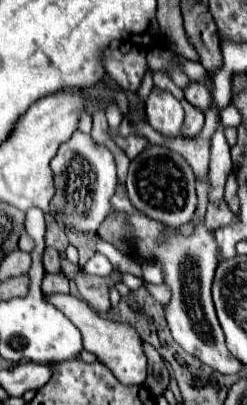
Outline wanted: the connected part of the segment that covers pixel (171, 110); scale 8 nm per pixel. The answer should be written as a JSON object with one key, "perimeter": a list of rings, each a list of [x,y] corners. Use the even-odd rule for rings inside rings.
{"perimeter":[[[152,90],[146,104],[146,122],[166,138],[180,138],[182,136],[182,122],[184,110],[182,104],[164,90]]]}

